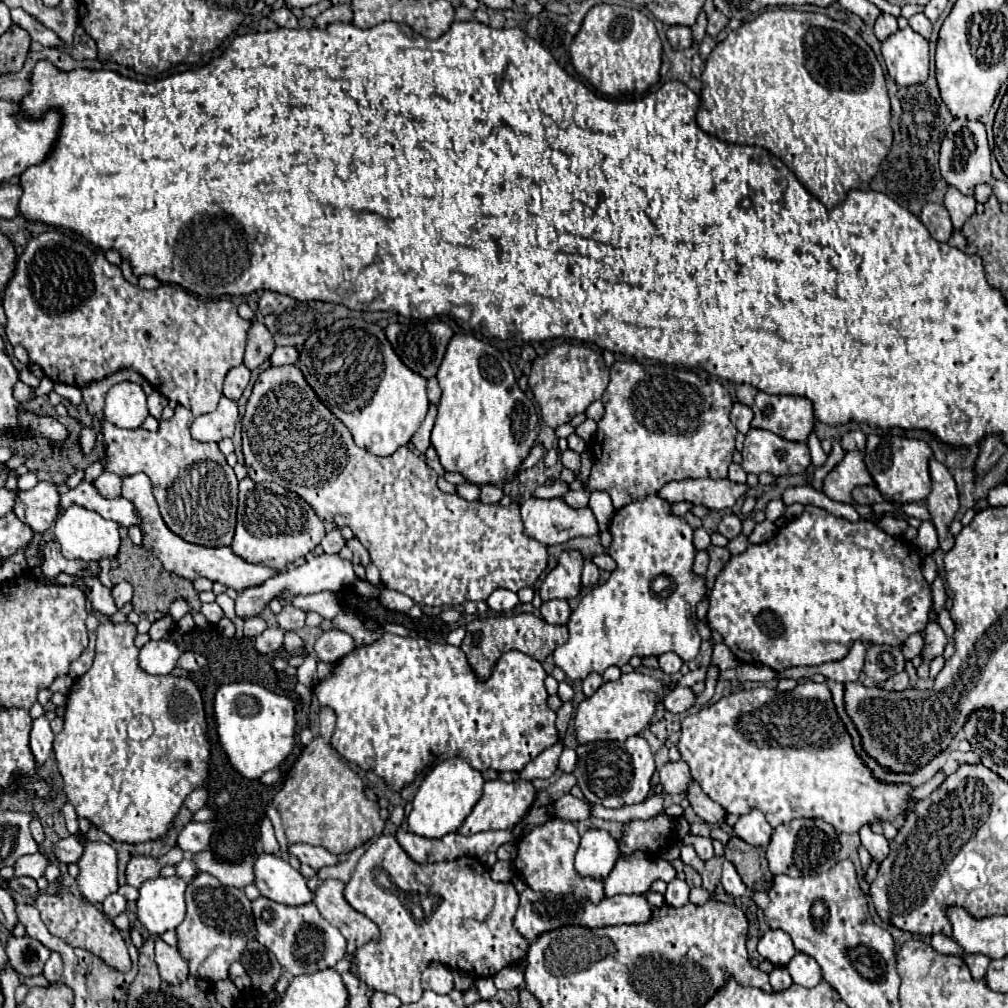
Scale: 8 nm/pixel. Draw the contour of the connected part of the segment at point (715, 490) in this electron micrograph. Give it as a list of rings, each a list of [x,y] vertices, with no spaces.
[[[685,478],[685,480],[673,480],[667,482],[657,496],[665,498],[665,502],[691,502],[701,504],[709,510],[723,510],[731,508],[739,496],[747,492],[747,484],[735,484],[731,480],[713,480],[713,478]]]

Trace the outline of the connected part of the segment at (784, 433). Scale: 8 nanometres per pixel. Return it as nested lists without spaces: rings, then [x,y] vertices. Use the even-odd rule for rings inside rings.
[[[759,392],[755,396],[753,428],[769,430],[791,442],[807,442],[815,424],[813,404],[803,396],[773,396]]]

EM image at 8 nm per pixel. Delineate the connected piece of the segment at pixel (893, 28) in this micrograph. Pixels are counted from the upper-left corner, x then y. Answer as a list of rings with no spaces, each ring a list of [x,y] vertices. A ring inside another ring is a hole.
[[[882,12],[877,18],[873,29],[878,40],[882,42],[887,36],[894,34],[899,29],[897,18],[891,14]]]

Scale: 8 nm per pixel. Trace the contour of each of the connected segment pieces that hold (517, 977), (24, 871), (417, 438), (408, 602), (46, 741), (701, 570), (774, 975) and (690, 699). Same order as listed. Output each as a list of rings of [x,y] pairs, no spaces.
[[[507,966],[505,970],[497,972],[493,976],[493,982],[497,988],[501,990],[509,990],[509,988],[521,988],[525,978],[523,978],[523,970],[519,966]]]
[[[41,852],[31,854],[31,856],[21,856],[13,866],[15,876],[31,876],[35,880],[43,876],[45,868],[47,868],[47,856]]]
[[[429,404],[429,412],[427,412],[427,418],[423,420],[423,424],[419,426],[419,430],[417,430],[417,432],[413,434],[413,438],[411,438],[413,446],[415,446],[419,452],[425,452],[425,450],[431,446],[429,434],[431,434],[431,428],[433,428],[435,416],[437,416],[437,406],[435,406],[435,404]]]
[[[381,588],[381,594],[379,594],[379,602],[389,608],[389,610],[395,610],[395,612],[407,612],[415,602],[401,594],[401,592],[395,592],[395,590],[389,590],[389,588]]]
[[[45,716],[33,720],[33,728],[31,728],[31,736],[29,736],[29,748],[31,748],[31,754],[37,762],[37,766],[43,766],[45,760],[51,756],[53,732],[51,732],[49,720]]]
[[[703,550],[703,552],[697,552],[695,562],[693,562],[693,572],[695,572],[697,576],[705,576],[707,564],[709,564],[709,554],[707,554],[705,550]]]
[[[777,966],[777,968],[773,968],[773,970],[769,972],[769,982],[771,982],[771,986],[773,986],[775,990],[787,990],[787,988],[793,984],[789,972],[787,972],[785,968],[781,968],[781,966]]]
[[[677,686],[675,690],[671,690],[665,698],[663,698],[663,704],[665,704],[665,710],[667,712],[673,712],[673,714],[679,714],[679,712],[687,712],[695,702],[695,694],[691,692],[691,688],[687,686]]]

